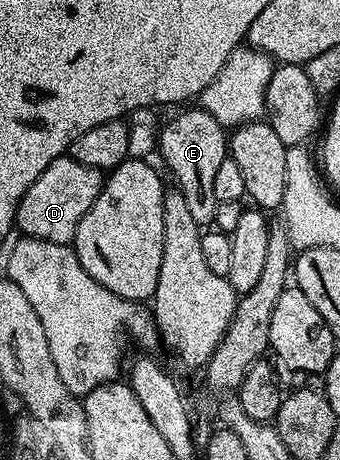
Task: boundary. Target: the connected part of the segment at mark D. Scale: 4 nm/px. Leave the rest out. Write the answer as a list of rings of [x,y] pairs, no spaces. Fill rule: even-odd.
[[[68,155],[55,159],[47,171],[43,171],[43,175],[39,175],[39,179],[27,187],[17,208],[16,228],[21,228],[20,232],[26,237],[72,245],[79,231],[79,223],[83,215],[91,211],[91,203],[95,203],[102,184],[102,170],[83,167],[83,163]]]

